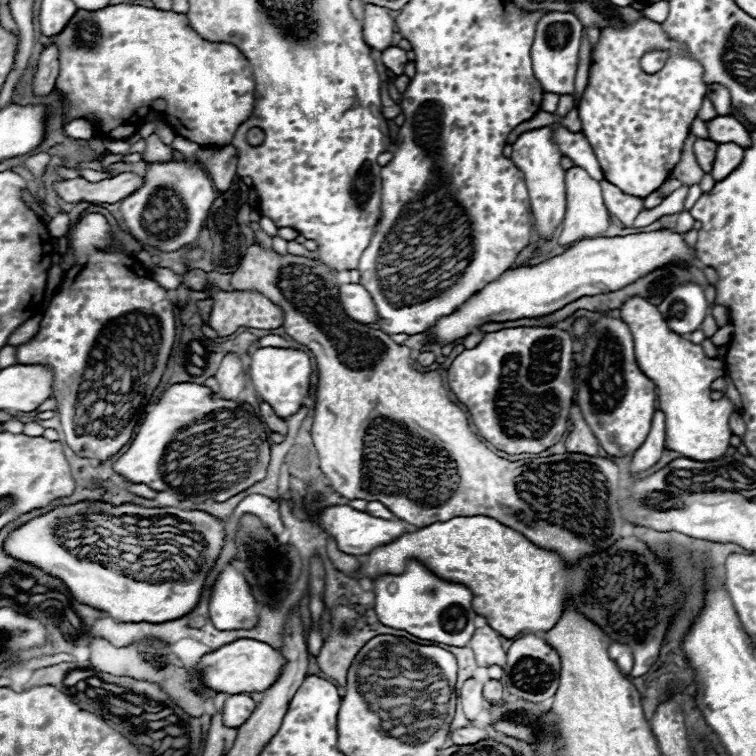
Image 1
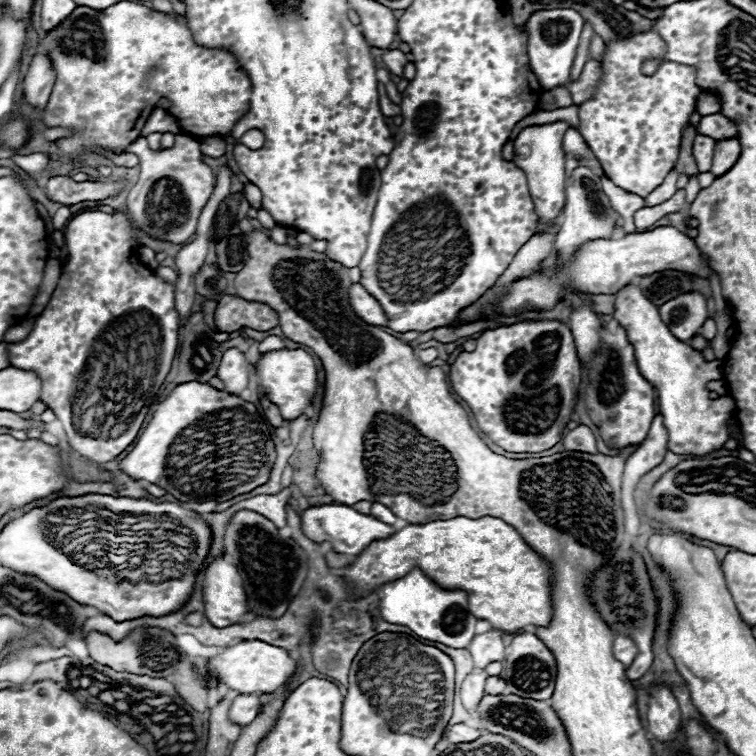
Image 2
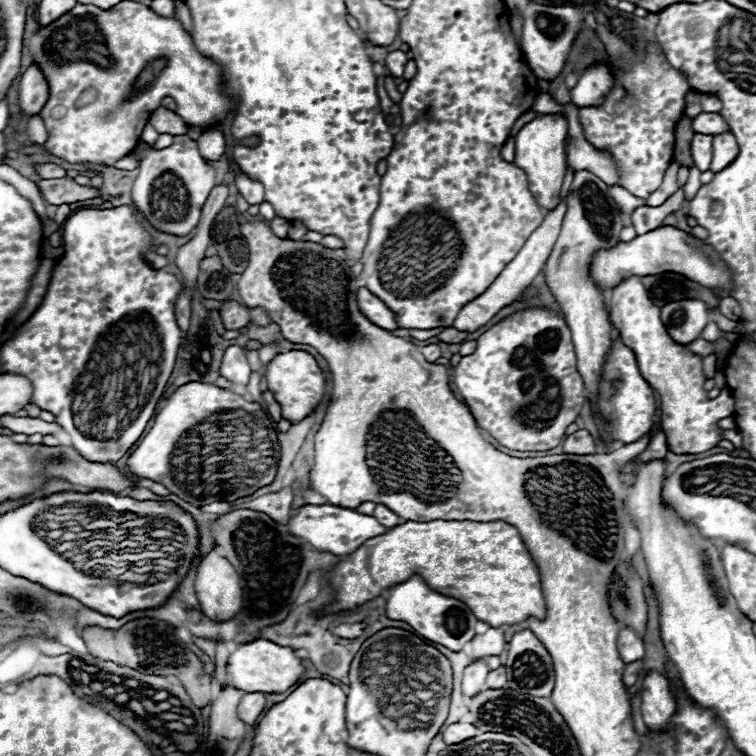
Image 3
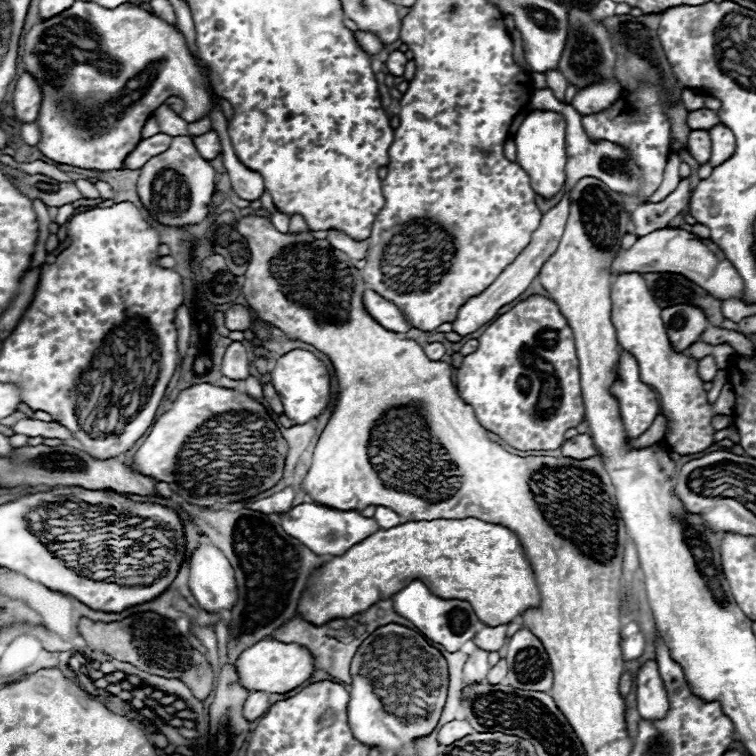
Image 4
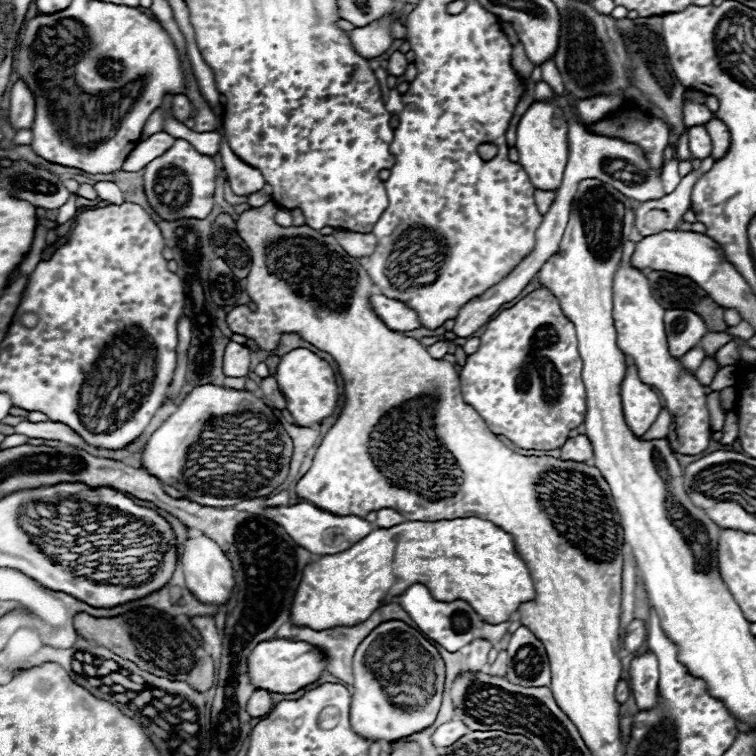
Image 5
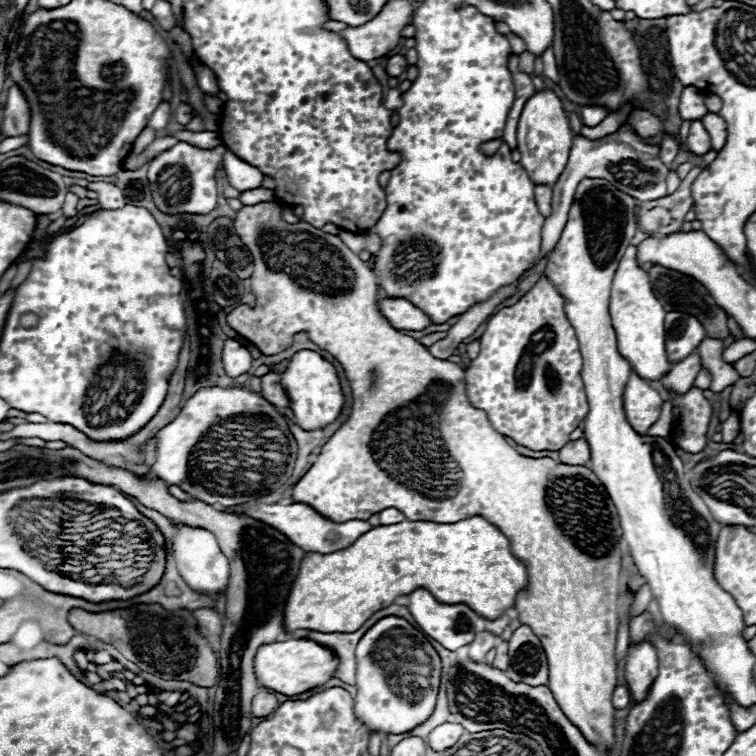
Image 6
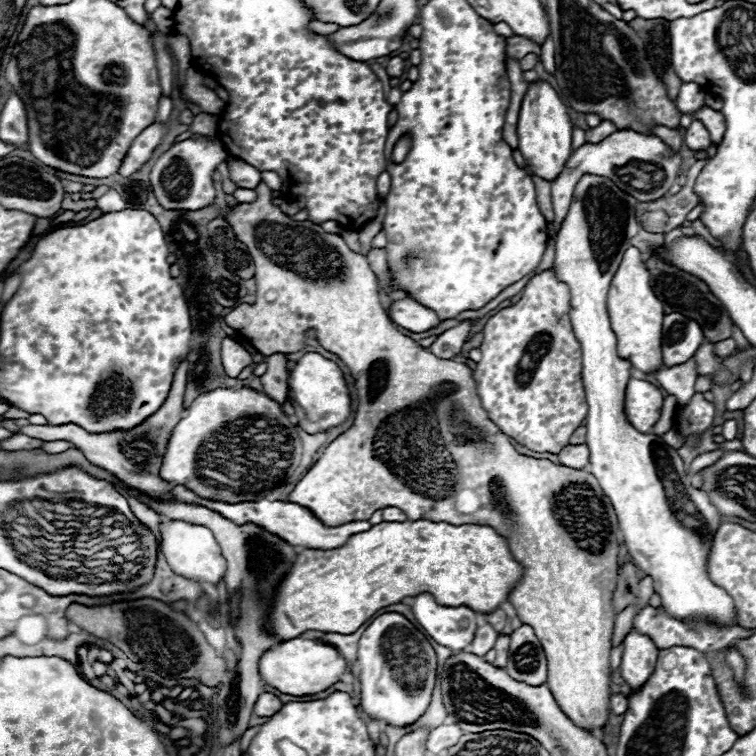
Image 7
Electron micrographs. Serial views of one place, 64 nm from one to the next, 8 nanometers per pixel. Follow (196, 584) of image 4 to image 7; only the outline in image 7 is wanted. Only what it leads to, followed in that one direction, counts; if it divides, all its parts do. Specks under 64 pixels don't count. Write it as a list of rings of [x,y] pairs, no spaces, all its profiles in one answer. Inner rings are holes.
[[[166,520],[162,524],[162,538],[160,538],[160,552],[166,556],[172,570],[188,580],[194,580],[198,584],[218,584],[226,574],[226,560],[220,552],[220,546],[214,538],[214,534],[196,524],[188,524],[182,520]]]

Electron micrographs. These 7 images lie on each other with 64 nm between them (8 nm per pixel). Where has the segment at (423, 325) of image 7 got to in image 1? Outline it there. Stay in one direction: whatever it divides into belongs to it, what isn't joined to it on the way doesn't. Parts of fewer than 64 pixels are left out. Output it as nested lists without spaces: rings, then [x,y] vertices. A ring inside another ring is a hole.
[[[342,284],[338,288],[338,300],[350,320],[360,324],[376,322],[376,306],[360,284]]]

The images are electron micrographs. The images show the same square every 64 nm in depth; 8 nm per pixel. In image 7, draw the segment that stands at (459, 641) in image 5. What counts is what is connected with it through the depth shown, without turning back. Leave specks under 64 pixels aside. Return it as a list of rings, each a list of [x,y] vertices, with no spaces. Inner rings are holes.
[[[432,594],[414,596],[414,618],[430,638],[450,650],[462,650],[474,640],[476,612],[468,606],[440,606]]]

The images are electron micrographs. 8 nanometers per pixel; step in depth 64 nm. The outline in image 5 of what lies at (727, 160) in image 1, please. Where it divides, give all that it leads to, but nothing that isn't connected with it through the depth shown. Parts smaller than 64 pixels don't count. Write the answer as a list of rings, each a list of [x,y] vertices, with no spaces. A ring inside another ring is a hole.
[[[712,118],[708,124],[708,134],[712,138],[712,158],[720,160],[722,156],[728,154],[730,150],[730,130],[726,128],[726,124],[718,118]]]

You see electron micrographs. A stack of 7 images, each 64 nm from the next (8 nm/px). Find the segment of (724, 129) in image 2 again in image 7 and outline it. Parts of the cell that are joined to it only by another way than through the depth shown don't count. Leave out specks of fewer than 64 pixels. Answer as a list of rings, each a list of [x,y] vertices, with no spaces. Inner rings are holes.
[[[694,82],[682,84],[678,100],[676,100],[676,108],[682,114],[696,114],[704,106],[704,96],[706,96],[706,92],[698,84],[694,84]]]

